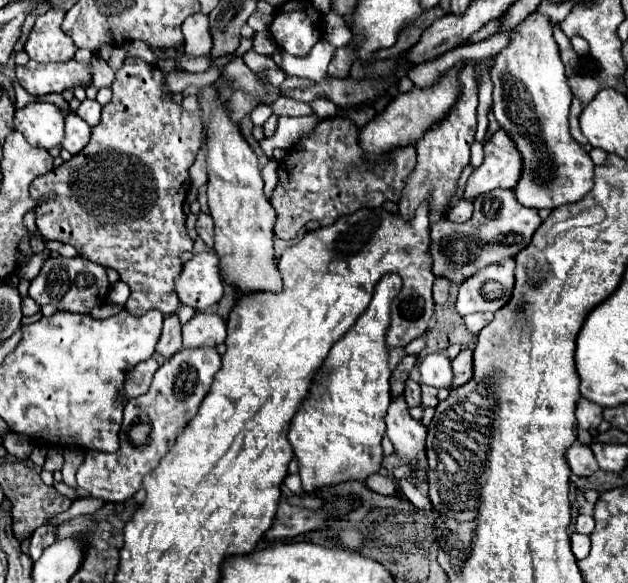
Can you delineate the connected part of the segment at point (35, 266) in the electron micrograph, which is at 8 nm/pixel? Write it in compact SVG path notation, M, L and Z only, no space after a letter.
M35 254L33 256L33 260L25 266L25 268L19 268L17 270L17 274L19 276L23 276L23 278L35 278L35 274L41 270L41 266L43 266L43 260L45 260L45 254Z

